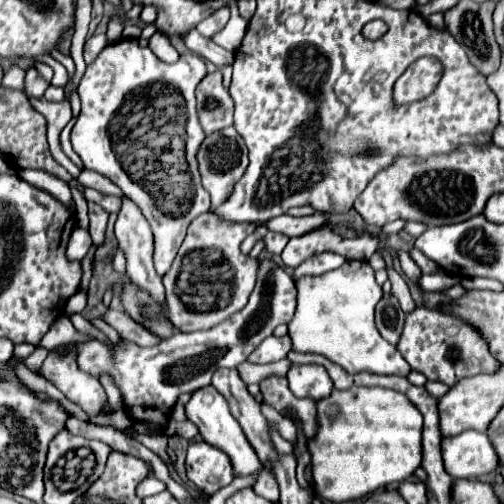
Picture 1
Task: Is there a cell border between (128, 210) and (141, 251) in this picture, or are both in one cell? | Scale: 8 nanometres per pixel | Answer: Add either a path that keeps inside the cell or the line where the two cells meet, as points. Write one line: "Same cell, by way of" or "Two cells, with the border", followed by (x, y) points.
Same cell, by way of (137, 251)

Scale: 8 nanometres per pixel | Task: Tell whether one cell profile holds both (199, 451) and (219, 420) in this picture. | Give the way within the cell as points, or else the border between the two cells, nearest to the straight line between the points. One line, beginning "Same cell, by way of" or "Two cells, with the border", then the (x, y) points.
Two cells, with the border (199, 439), (225, 452), (226, 456), (230, 457), (233, 473)

